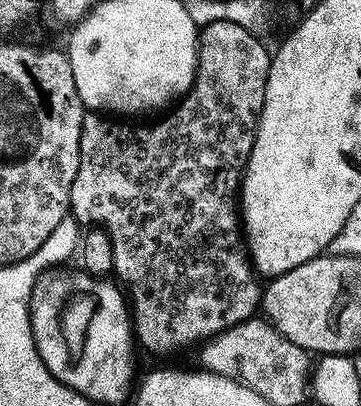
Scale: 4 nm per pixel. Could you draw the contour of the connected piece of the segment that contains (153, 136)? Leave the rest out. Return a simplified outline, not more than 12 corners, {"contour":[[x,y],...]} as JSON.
{"contour":[[198,31],[164,118],[81,124],[101,228],[151,354],[261,310],[241,175],[272,55]]}

